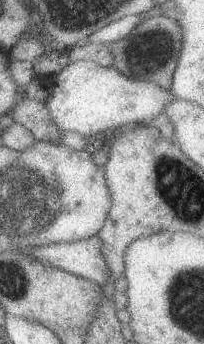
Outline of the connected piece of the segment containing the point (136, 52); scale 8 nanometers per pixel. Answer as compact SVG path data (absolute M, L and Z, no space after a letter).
M152 16L138 24L128 36L122 40L106 42L110 52L113 54L113 63L127 77L134 80L147 80L157 82L162 88L170 89L173 74L179 59L182 46L182 33L178 22L170 16Z

